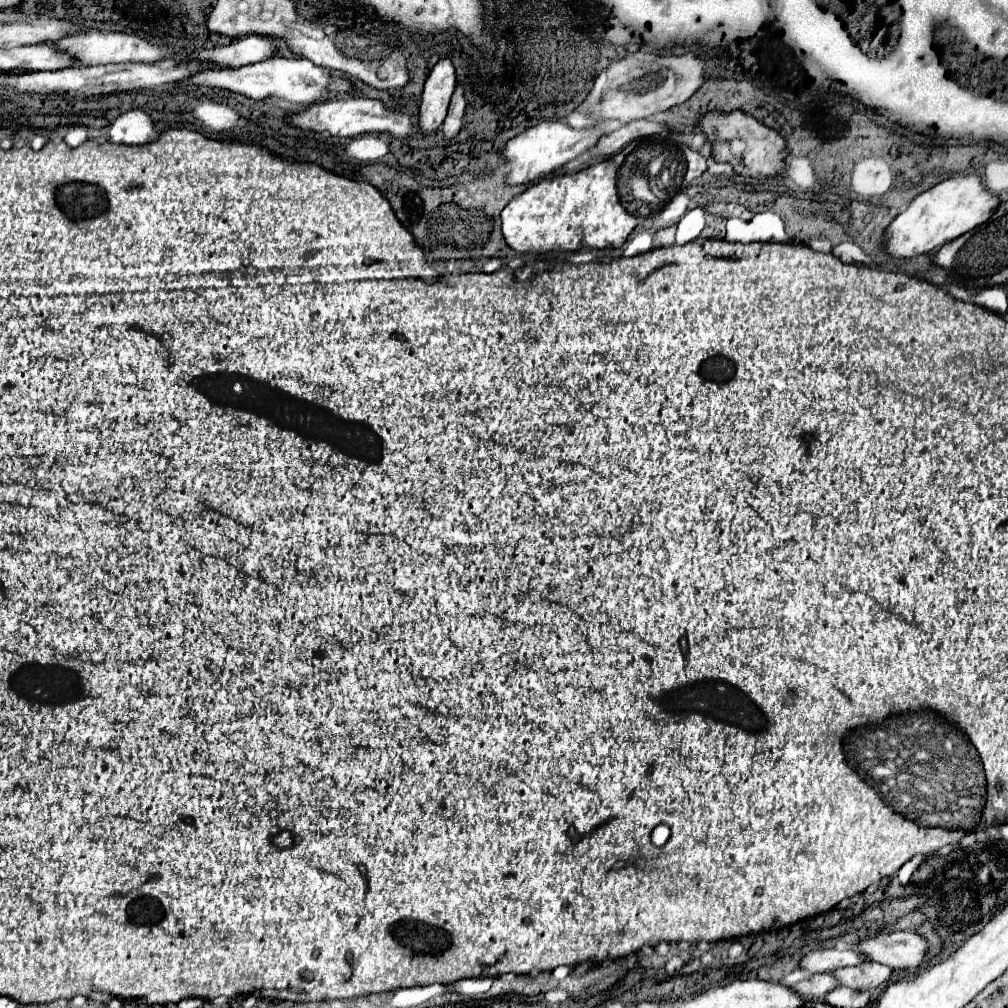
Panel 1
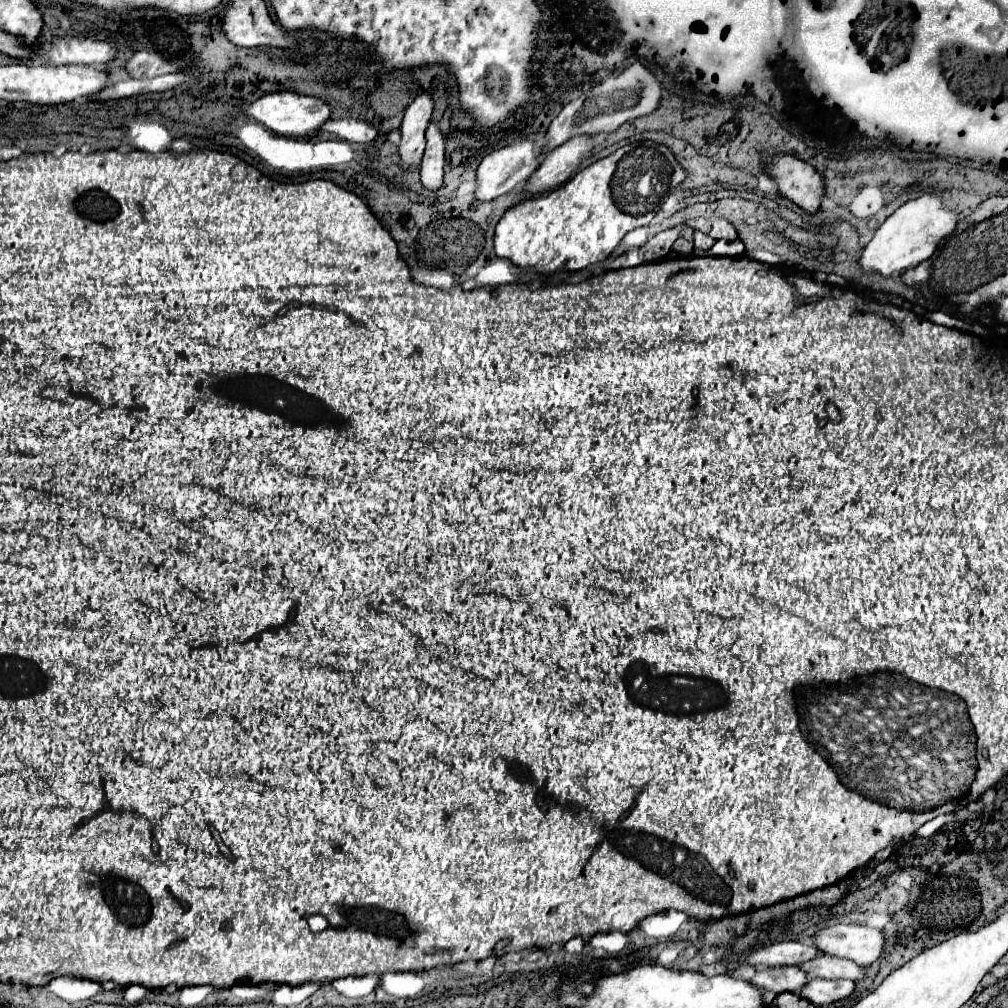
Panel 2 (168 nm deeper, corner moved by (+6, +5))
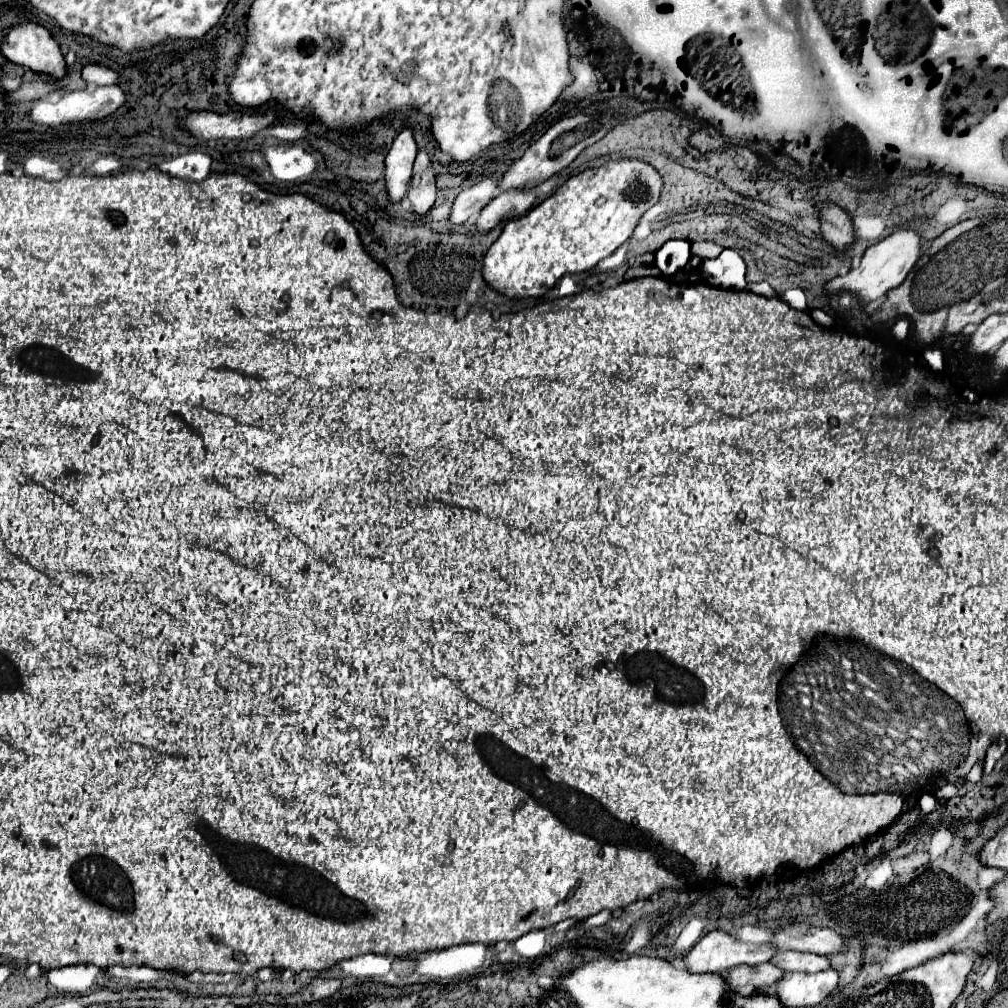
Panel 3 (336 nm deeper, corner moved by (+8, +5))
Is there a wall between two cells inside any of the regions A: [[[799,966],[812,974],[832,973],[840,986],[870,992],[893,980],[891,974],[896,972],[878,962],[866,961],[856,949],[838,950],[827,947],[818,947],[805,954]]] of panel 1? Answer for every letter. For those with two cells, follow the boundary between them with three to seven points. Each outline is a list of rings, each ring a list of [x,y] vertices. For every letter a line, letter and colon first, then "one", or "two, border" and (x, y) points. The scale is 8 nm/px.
A: two, border (866, 961), (837, 967), (831, 972)

